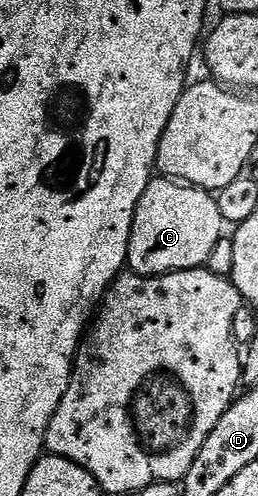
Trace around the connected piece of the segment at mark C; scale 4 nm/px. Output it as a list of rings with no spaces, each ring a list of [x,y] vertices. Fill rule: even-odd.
[[[153,176],[146,191],[142,191],[142,199],[138,199],[134,211],[127,268],[137,277],[161,277],[164,273],[207,266],[210,251],[214,251],[214,247],[218,247],[225,236],[224,229],[226,230],[226,223],[222,219],[222,211],[218,211],[216,198],[209,190],[185,185],[171,177]]]

